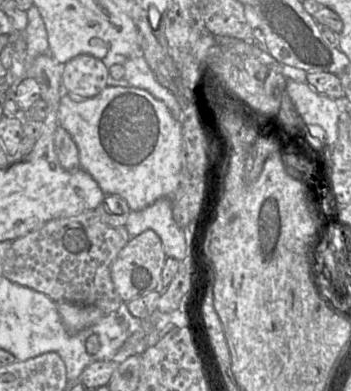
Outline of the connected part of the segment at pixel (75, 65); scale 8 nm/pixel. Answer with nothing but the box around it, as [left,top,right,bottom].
[61,54,130,101]

